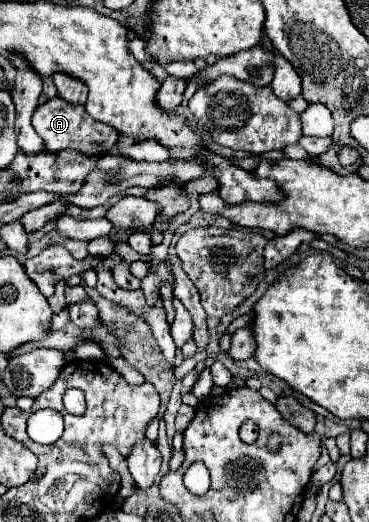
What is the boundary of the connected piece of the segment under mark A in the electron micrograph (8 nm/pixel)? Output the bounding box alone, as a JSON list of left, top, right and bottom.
[32,98,120,158]

